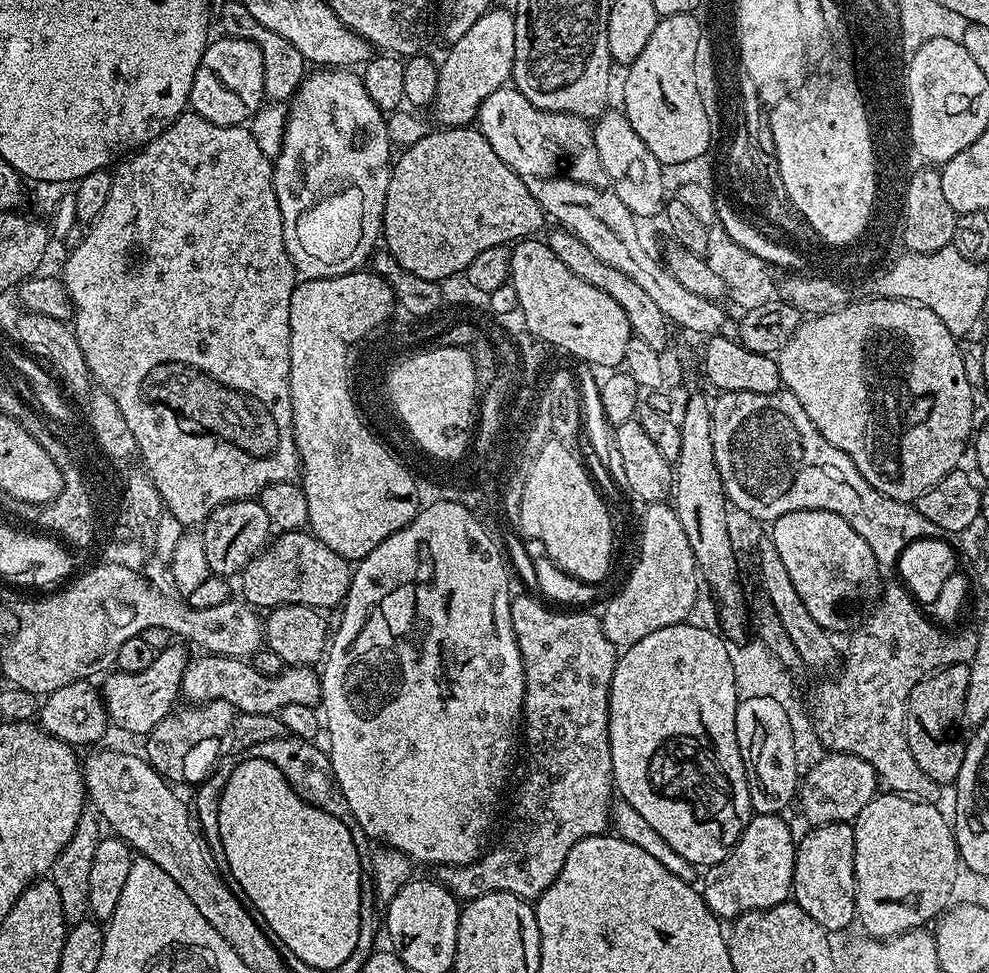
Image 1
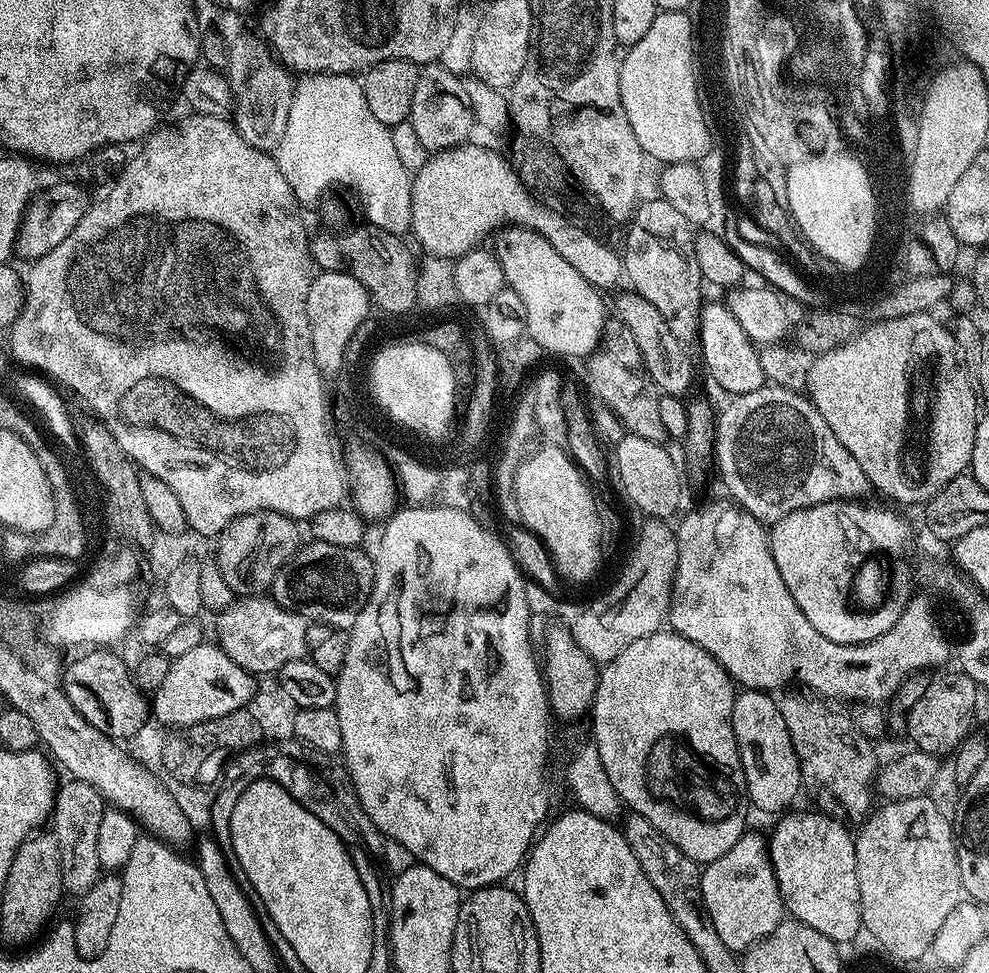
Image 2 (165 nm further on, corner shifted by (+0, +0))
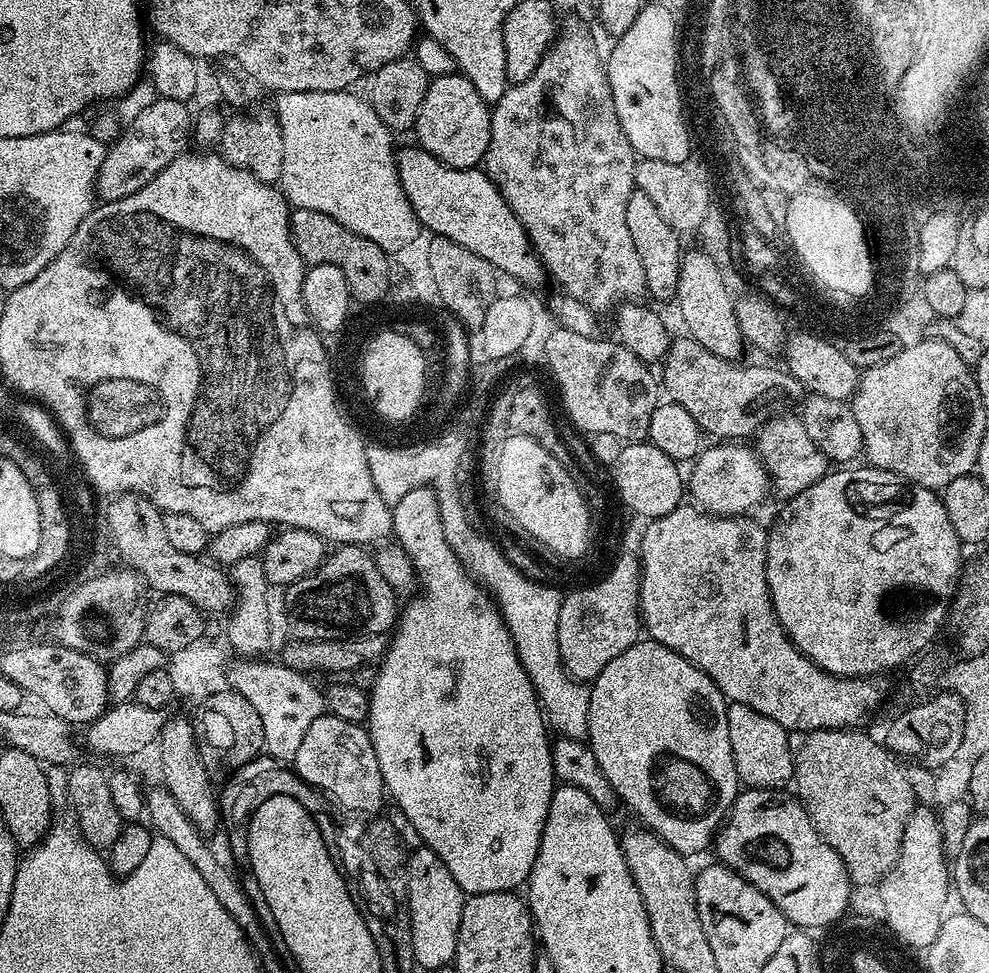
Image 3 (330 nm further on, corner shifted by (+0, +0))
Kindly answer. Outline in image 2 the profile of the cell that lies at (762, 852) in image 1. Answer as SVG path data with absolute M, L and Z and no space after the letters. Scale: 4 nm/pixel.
M745 831L743 836L714 862L703 865L700 873L700 899L706 918L718 930L718 938L731 952L743 954L766 938L786 918L784 899L778 890L772 860L768 857L768 841L762 835Z

